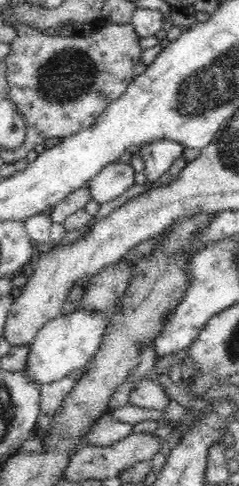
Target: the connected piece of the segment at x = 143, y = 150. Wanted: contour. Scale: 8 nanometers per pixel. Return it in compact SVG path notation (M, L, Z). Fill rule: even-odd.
M161 138L147 145L143 145L136 149L136 151L140 154L140 157L144 160L145 168L144 174L147 177L147 181L158 184L157 180L163 173L168 173L169 169L171 169L171 165L177 161L177 158L183 158L183 151L185 151L185 146L181 145L179 142L175 142L173 140Z

